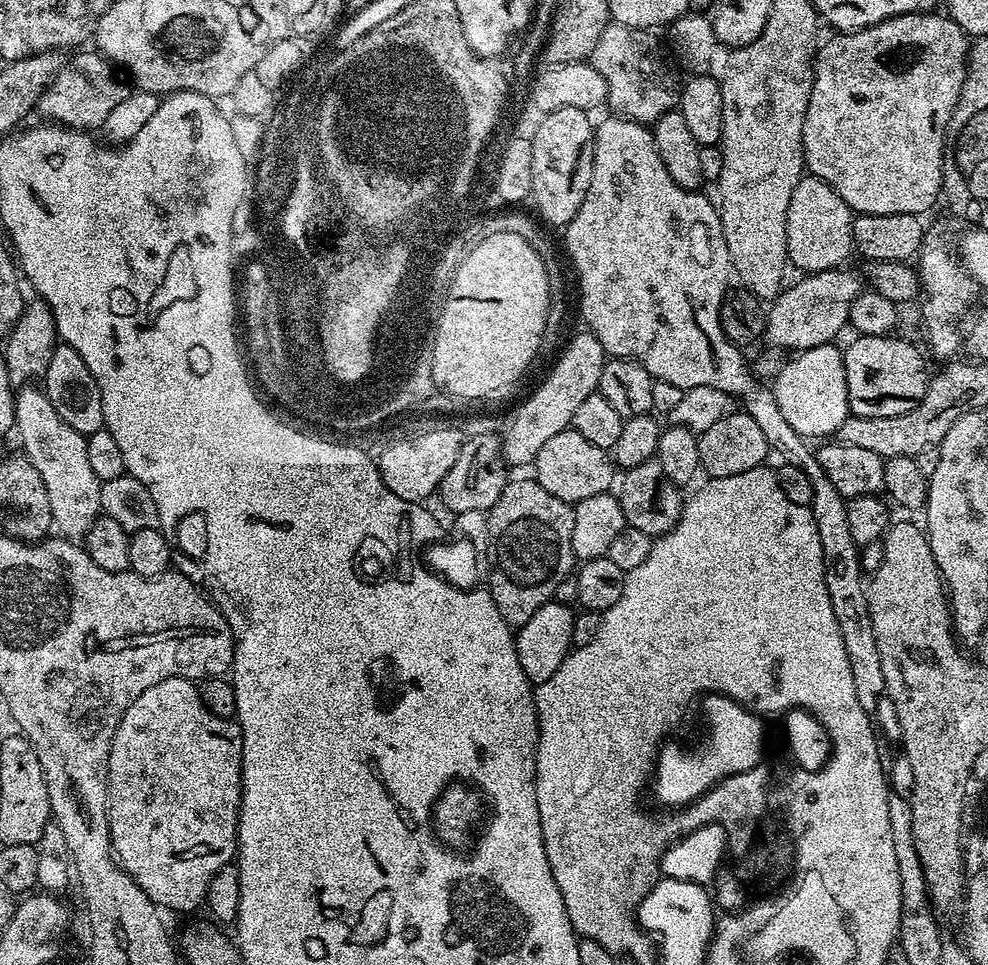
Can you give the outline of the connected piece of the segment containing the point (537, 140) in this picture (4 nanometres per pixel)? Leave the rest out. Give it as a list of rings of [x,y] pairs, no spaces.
[[[566,108],[554,110],[549,117],[542,122],[538,134],[532,139],[532,195],[531,203],[536,203],[535,215],[545,220],[548,224],[560,224],[566,226],[578,214],[578,206],[586,198],[590,190],[590,178],[592,177],[592,151],[596,145],[594,139],[594,120],[589,113],[582,108]]]

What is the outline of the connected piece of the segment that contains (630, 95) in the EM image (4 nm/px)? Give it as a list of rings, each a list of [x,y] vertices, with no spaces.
[[[609,22],[606,30],[602,32],[602,38],[598,40],[598,46],[593,50],[590,57],[591,63],[596,65],[598,74],[602,74],[602,78],[606,78],[606,90],[608,91],[608,99],[606,101],[607,107],[612,107],[611,111],[617,116],[623,116],[625,120],[636,120],[639,124],[651,126],[656,123],[662,114],[673,111],[680,103],[680,89],[682,87],[681,81],[676,81],[676,76],[672,73],[672,68],[668,65],[668,60],[664,57],[664,52],[660,49],[660,44],[656,41],[657,33],[647,28],[631,28],[630,26],[622,26],[615,22]]]

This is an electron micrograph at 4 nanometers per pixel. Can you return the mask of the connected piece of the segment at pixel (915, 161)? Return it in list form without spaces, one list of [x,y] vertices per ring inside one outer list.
[[[935,11],[911,12],[892,16],[889,20],[878,22],[869,28],[859,28],[856,32],[836,34],[833,40],[819,45],[812,69],[812,89],[804,123],[804,162],[807,171],[826,182],[846,202],[853,213],[866,214],[914,214],[920,216],[935,200],[942,196],[944,182],[944,135],[956,104],[960,101],[960,91],[964,76],[968,73],[968,53],[970,37],[963,32],[946,14],[936,16]]]

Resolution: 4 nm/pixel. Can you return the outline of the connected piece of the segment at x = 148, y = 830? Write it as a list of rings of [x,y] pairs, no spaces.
[[[175,676],[162,682],[154,682],[150,690],[142,690],[134,702],[122,714],[122,722],[118,722],[118,730],[112,739],[108,755],[108,833],[112,839],[112,851],[121,868],[125,868],[142,886],[156,907],[161,910],[169,908],[172,912],[192,912],[203,905],[208,898],[210,878],[222,870],[222,866],[233,863],[236,859],[236,835],[238,834],[238,818],[240,817],[240,799],[242,798],[242,730],[235,719],[218,718],[206,710],[200,697],[199,687],[193,681]]]

